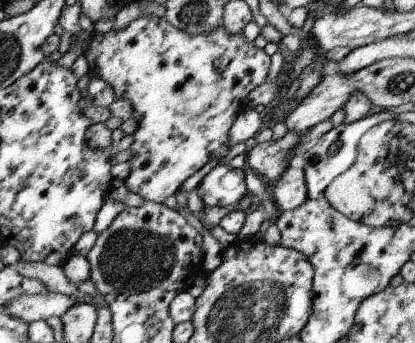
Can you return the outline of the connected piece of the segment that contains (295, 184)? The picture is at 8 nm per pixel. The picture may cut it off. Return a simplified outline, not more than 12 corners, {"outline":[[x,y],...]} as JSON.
{"outline":[[289,165],[270,185],[279,212],[303,205],[304,171]]}

